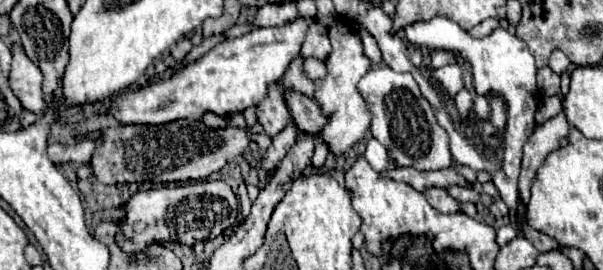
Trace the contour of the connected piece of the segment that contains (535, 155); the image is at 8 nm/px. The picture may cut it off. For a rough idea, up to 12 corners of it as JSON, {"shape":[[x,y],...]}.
{"shape":[[552,117],[524,145],[520,201],[526,205],[536,171],[560,147],[570,125]]}

